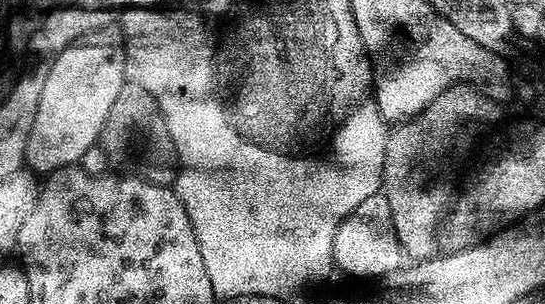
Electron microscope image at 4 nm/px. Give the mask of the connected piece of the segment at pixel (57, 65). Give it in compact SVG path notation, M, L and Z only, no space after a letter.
M101 29L86 35L72 43L48 65L46 85L42 85L42 97L38 100L38 113L34 113L34 125L30 125L30 137L26 137L26 153L24 162L27 170L40 177L53 175L64 167L77 166L86 153L86 149L97 146L102 125L106 121L106 113L110 113L110 105L114 105L114 97L118 97L118 89L126 82L126 57L124 56L125 40L121 32Z

